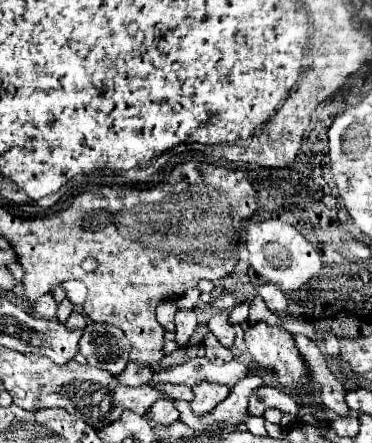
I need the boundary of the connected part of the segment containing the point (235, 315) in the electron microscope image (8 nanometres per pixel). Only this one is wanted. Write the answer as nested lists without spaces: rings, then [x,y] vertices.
[[[239,304],[229,312],[229,322],[231,324],[243,324],[249,314],[249,304]]]

